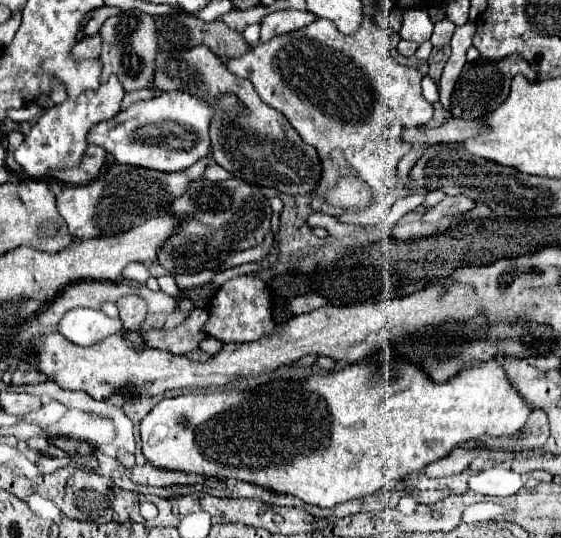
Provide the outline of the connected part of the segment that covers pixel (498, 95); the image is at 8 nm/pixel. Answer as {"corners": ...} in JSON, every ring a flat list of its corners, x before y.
{"corners":[[511,55,507,59,499,59,499,61,491,61,491,59,477,59,475,63,467,63,457,79,457,85,453,89,451,95,451,117,455,119,481,119,485,115,489,115,491,111,495,111,509,95,509,87,511,87,511,79,521,73,525,75,529,81,537,79,537,73,529,67,529,63,523,57]]}

